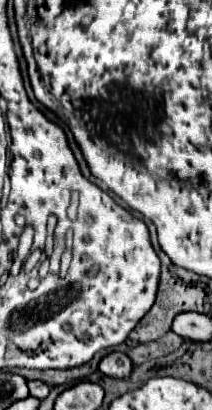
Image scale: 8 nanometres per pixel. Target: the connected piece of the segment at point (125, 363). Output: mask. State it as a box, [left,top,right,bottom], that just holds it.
[99,351,133,379]

